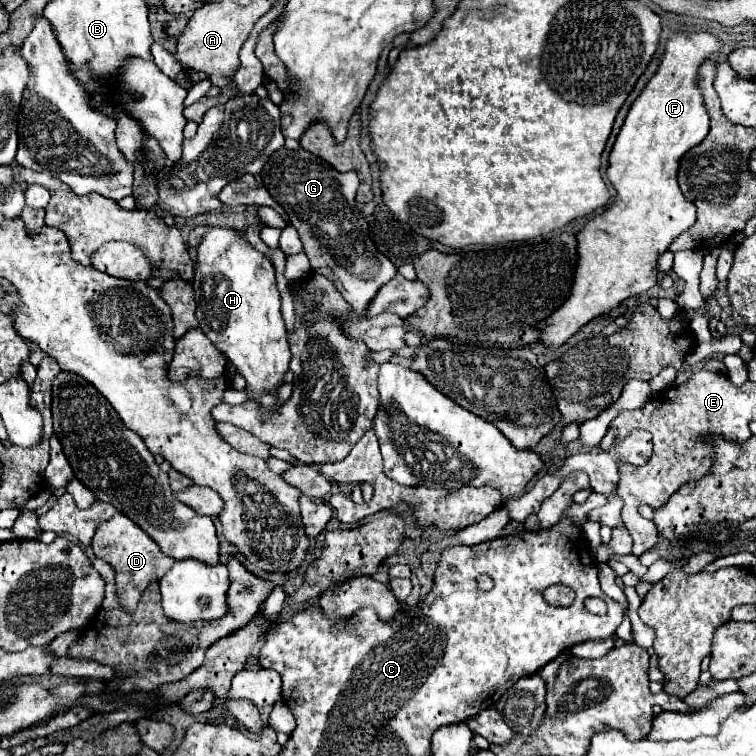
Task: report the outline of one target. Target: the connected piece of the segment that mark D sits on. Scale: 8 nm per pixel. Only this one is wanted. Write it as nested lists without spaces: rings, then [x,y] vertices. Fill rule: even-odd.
[[[116,511],[108,521],[100,523],[100,527],[96,529],[96,533],[92,537],[92,549],[94,549],[96,557],[108,561],[116,569],[118,595],[122,599],[122,605],[128,611],[136,609],[136,603],[138,603],[142,591],[146,589],[146,585],[160,581],[174,563],[174,559],[164,555],[160,551],[158,543],[154,543],[154,539],[150,535],[146,535],[144,529],[140,529],[134,521],[130,521],[120,511]]]

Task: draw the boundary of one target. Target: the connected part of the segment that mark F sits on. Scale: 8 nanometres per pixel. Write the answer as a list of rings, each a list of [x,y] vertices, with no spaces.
[[[672,31],[666,39],[666,51],[662,61],[654,73],[654,77],[646,83],[642,93],[632,103],[624,125],[616,137],[616,143],[610,153],[608,179],[614,185],[616,201],[602,215],[596,215],[586,227],[578,233],[578,249],[580,263],[576,271],[576,281],[572,285],[572,295],[568,303],[556,311],[548,323],[544,323],[544,339],[548,347],[560,347],[568,337],[572,337],[582,325],[592,321],[594,317],[608,313],[618,303],[632,295],[640,295],[652,289],[658,279],[658,257],[670,247],[670,243],[686,229],[690,229],[696,221],[696,205],[688,201],[678,187],[678,165],[686,151],[704,141],[710,129],[710,115],[704,105],[704,97],[698,85],[698,69],[712,55],[722,49],[722,41],[714,33],[704,31]]]

